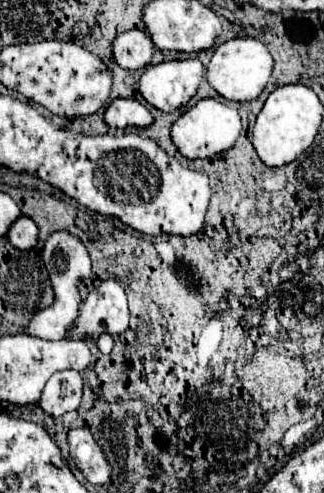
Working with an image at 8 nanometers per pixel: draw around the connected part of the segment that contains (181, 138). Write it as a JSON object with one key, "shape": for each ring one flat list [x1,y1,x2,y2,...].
{"shape":[[212,98,200,100,196,106,192,106,188,112,184,112,172,126,172,140,182,156,186,158,210,158,214,154,220,154,234,146,236,138,242,132,240,114]]}

